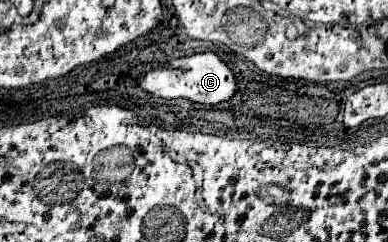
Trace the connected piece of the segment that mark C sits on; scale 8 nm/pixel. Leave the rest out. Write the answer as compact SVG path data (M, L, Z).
M213 52L177 58L169 66L157 68L145 74L143 78L139 78L139 86L159 98L187 98L191 102L205 104L205 106L217 106L221 102L229 102L239 90L237 78L233 76L231 68Z

